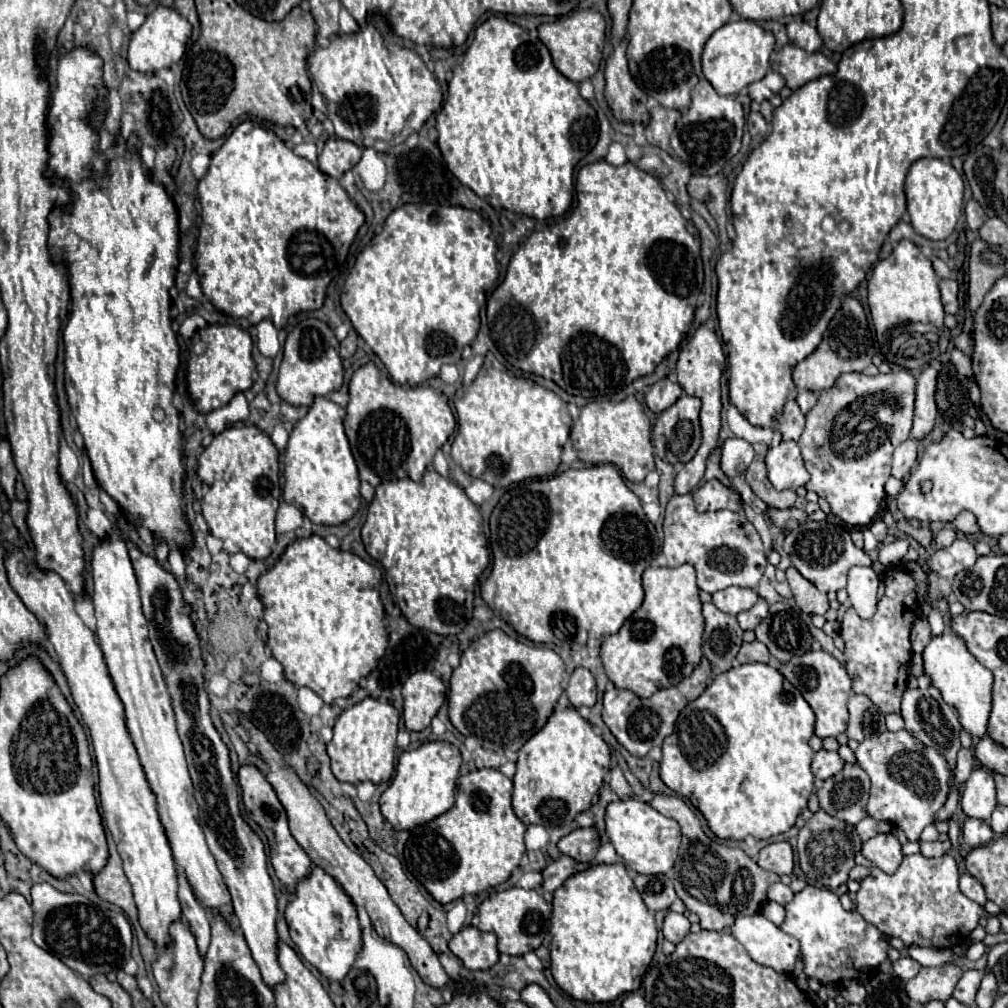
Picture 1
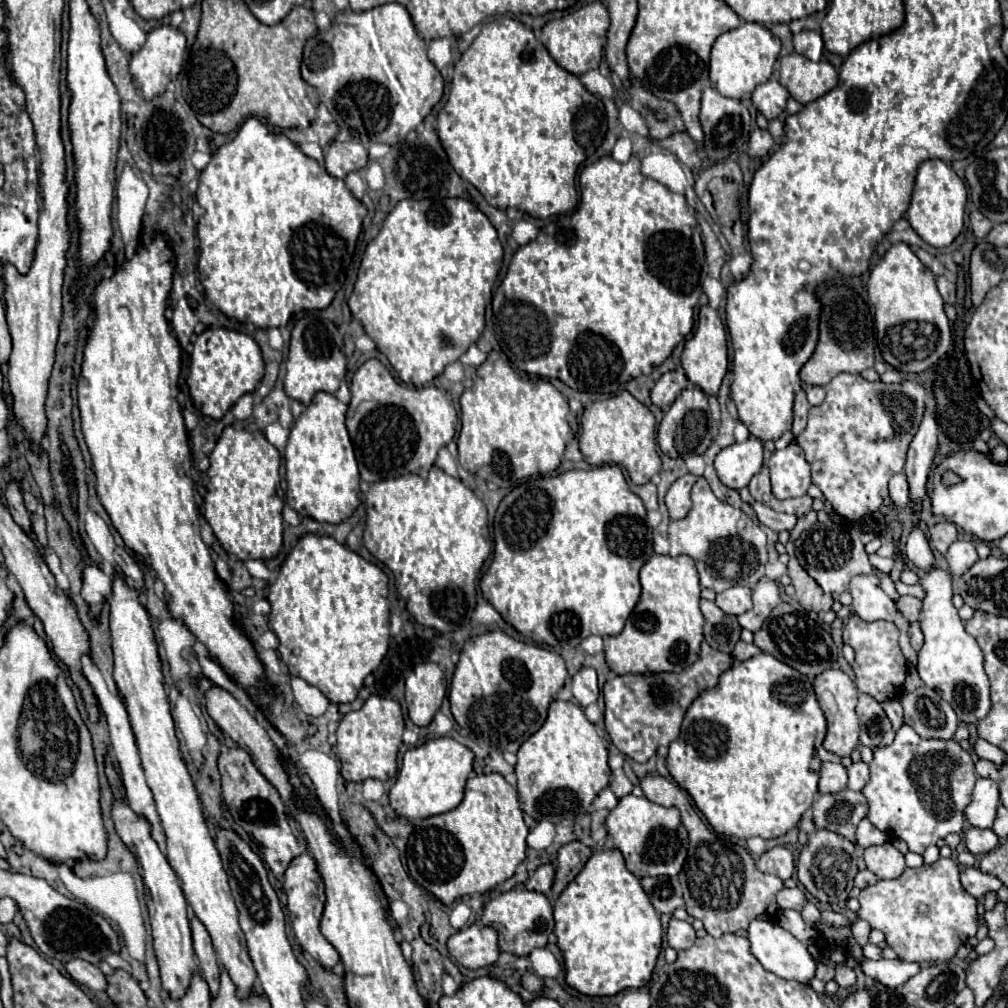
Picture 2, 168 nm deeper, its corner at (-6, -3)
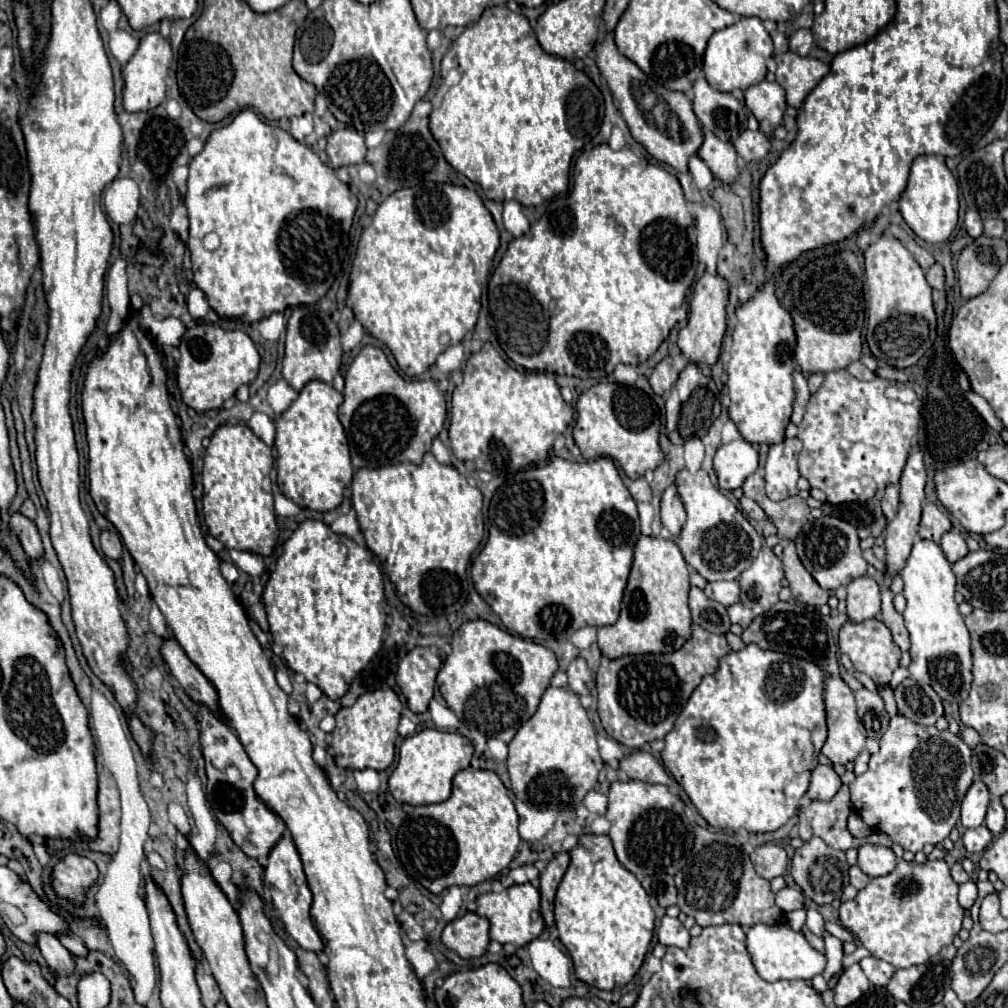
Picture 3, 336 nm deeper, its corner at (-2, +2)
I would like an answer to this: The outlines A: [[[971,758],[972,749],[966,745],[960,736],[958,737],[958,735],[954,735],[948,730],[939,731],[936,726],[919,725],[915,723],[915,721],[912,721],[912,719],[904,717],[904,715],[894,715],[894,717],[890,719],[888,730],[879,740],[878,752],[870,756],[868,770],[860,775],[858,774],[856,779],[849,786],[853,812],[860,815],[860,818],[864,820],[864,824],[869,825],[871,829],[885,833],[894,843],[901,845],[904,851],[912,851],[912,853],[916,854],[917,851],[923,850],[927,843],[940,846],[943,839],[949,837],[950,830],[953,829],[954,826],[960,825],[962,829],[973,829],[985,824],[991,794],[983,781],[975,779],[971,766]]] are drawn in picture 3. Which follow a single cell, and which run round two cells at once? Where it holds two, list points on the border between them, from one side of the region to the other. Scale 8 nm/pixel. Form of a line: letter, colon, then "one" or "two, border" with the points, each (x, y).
A: two, border (975, 779), (969, 785), (960, 801), (960, 824)

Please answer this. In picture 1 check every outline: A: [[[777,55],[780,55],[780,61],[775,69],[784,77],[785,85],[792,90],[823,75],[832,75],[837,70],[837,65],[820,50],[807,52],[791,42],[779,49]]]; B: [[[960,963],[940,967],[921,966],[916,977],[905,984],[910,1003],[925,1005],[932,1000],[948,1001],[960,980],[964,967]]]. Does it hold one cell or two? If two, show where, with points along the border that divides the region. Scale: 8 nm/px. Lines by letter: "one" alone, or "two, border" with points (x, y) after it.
A: one
B: one

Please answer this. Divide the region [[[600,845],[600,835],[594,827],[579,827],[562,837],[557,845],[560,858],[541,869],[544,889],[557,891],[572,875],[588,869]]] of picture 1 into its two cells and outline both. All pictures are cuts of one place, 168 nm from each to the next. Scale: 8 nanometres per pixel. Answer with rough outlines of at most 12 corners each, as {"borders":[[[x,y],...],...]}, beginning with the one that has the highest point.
{"borders":[[[579,827],[562,837],[561,855],[594,863],[600,835]],[[561,855],[542,867],[544,889],[553,892],[591,866]]]}

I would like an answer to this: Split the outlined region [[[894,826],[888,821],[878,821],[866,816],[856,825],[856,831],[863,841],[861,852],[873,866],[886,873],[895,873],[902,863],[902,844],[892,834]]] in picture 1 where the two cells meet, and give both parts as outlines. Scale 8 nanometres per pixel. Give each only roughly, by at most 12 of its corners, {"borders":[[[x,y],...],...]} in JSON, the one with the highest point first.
{"borders":[[[866,816],[856,825],[865,842],[880,833],[890,833],[894,826]],[[890,833],[863,842],[861,852],[873,866],[895,873],[902,844]]]}

